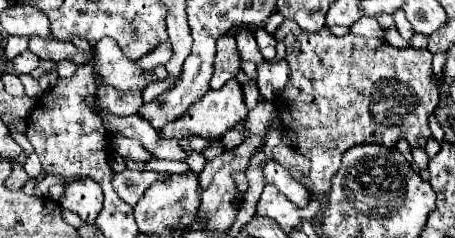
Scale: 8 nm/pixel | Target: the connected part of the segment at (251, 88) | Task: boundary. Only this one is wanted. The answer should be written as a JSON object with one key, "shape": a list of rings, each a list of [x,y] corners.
{"shape":[[[244,73],[236,75],[236,79],[238,79],[238,81],[244,85],[244,101],[246,101],[246,107],[248,107],[248,109],[256,107],[258,97],[260,97],[256,81],[254,81],[254,79],[250,79],[250,77],[248,77],[248,75],[244,75]]]}

